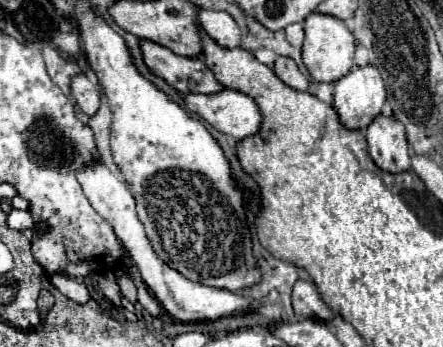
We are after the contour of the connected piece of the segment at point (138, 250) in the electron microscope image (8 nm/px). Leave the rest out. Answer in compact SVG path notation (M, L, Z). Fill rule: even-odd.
M89 162L89 164L81 164L77 168L75 176L77 176L77 180L79 180L81 188L83 188L83 194L89 200L89 204L95 208L95 212L99 216L103 216L113 226L117 238L129 250L135 266L139 268L145 284L149 286L149 290L155 294L155 298L161 302L161 306L167 310L167 314L173 320L183 322L183 324L203 322L203 320L217 320L221 316L247 312L247 310L251 310L255 306L255 300L251 296L231 294L227 290L215 290L215 288L203 286L199 282L189 282L177 270L171 270L163 260L159 260L155 256L155 252L151 250L151 244L147 242L143 224L139 222L137 212L135 212L135 200L133 200L133 196L129 192L129 186L123 182L121 174L113 174L101 162Z

